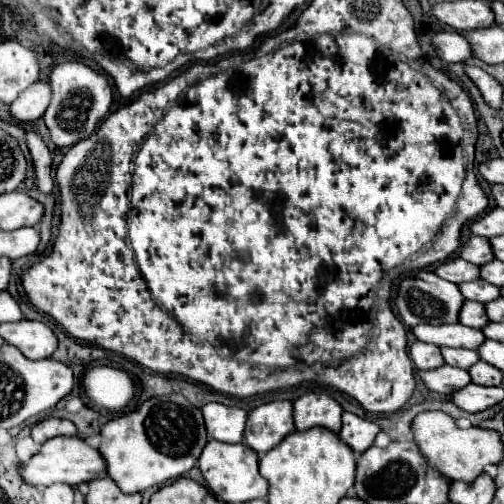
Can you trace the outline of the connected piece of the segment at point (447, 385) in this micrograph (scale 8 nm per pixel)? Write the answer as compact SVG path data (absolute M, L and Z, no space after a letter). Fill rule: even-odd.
M442 365L434 371L420 371L420 377L428 389L442 393L442 395L450 395L452 391L472 383L470 373L466 369L458 369L450 365Z

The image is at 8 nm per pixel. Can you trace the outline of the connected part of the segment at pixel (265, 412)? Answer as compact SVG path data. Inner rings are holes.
M270 401L248 413L242 443L264 455L292 431L292 401Z

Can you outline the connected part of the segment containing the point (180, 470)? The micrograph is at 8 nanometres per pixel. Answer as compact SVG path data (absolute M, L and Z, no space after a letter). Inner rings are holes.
M174 393L174 395L164 395L164 397L152 397L142 403L140 409L126 413L122 417L110 419L102 431L102 443L98 451L102 453L106 461L106 473L108 477L118 485L122 493L140 493L152 485L160 485L164 481L170 481L174 477L180 477L188 473L196 459L200 457L204 445L208 443L206 429L204 429L204 419L198 407L194 407L184 395Z

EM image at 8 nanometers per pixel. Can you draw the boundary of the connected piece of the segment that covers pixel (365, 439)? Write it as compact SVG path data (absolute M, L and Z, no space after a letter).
M342 413L342 429L338 437L354 451L364 453L372 443L380 427L372 421L366 421L354 413Z

